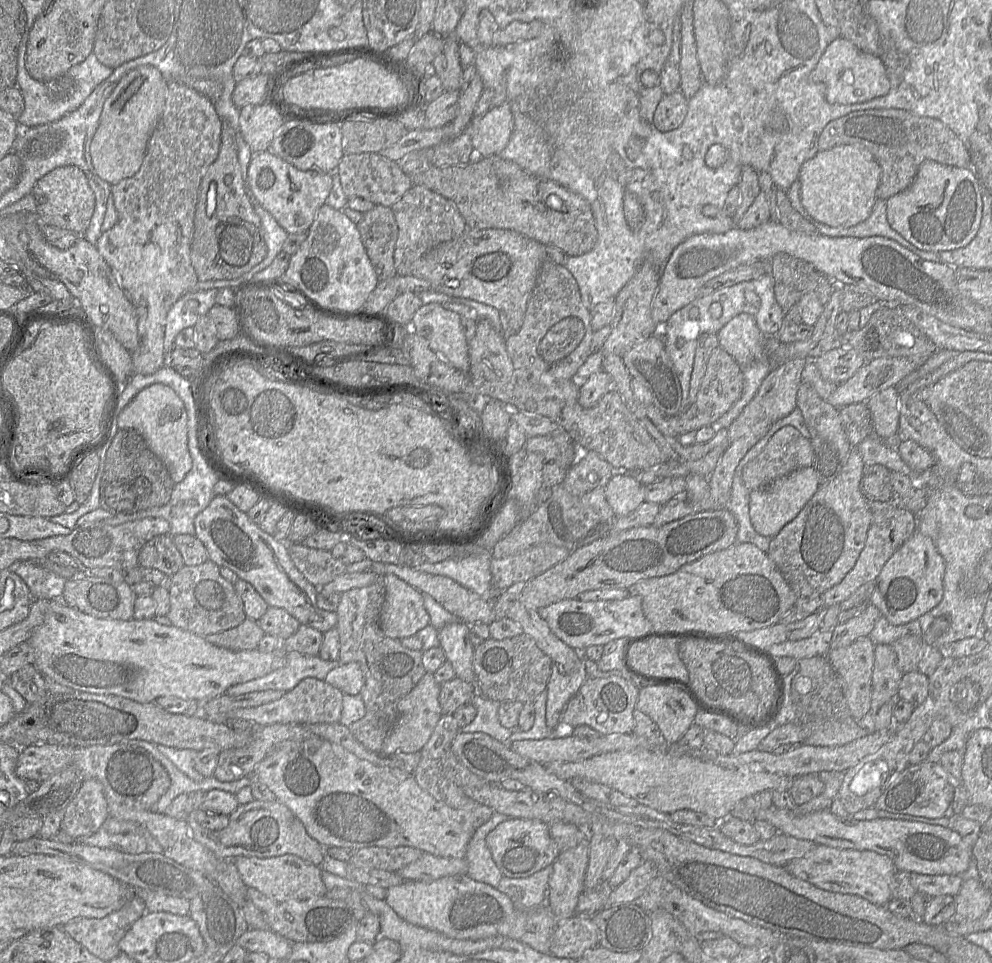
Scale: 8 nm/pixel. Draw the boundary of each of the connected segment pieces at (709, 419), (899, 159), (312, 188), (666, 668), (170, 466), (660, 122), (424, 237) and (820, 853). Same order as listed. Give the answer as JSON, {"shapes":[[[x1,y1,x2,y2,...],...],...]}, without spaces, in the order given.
{"shapes":[[[721,347,715,348,707,361,695,402,686,411,680,412,676,416,666,416,667,433,678,437,691,431,697,431,702,426,712,425,739,399,742,389,742,367]],[[870,109,849,113,829,122,819,140,819,151,840,145,861,145,868,149,881,167,877,198,887,200,907,189,925,160,956,167,971,167,965,144,942,121,917,116,904,109]],[[270,149,255,153,248,168,247,187,252,198,252,203,257,202,266,209,289,234,308,232,318,210,326,204,332,186,332,173,300,170,275,155]],[[652,638,635,643,628,651,628,664,646,676,689,681,679,656,679,642,672,638]],[[156,383,143,389,118,415,119,429,134,429,145,440,149,449,164,463,173,482,180,483,192,468,188,449,188,416,185,405,178,394,165,384]],[[677,92,664,94,654,111,654,125,662,131,676,129,682,124,687,110,688,101,685,96]],[[413,185,391,206,398,226,394,250,397,275,412,275,414,264,438,245,460,237,468,227,455,204,422,185]],[[817,844,801,858,789,862,785,868,793,876,820,889,844,894,855,894,873,904,883,904,890,895,889,885,896,871,892,860,870,850,835,848]]]}

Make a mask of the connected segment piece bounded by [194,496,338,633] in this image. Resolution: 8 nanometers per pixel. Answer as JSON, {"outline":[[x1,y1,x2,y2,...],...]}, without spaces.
{"outline":[[215,496,194,520,195,536,204,544,208,557,219,567,226,567,250,583,271,607,285,609,302,625,325,633,336,627,336,612,322,610,316,598,318,588,297,569,290,558,285,541,278,541,253,523,247,513,235,506,227,496]]}

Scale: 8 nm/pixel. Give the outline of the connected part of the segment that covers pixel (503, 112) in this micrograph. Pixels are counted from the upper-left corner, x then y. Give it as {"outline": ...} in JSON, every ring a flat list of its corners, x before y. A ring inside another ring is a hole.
{"outline":[[508,102,492,106,480,119,473,117,468,132,475,151,483,157,498,155,508,144,513,132,513,115]]}

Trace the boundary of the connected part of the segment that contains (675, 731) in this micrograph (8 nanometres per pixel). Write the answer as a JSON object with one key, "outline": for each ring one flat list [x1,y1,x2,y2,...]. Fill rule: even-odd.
{"outline":[[650,684,640,689,635,709,654,721,666,744,677,743,698,712,685,692,673,686]]}

